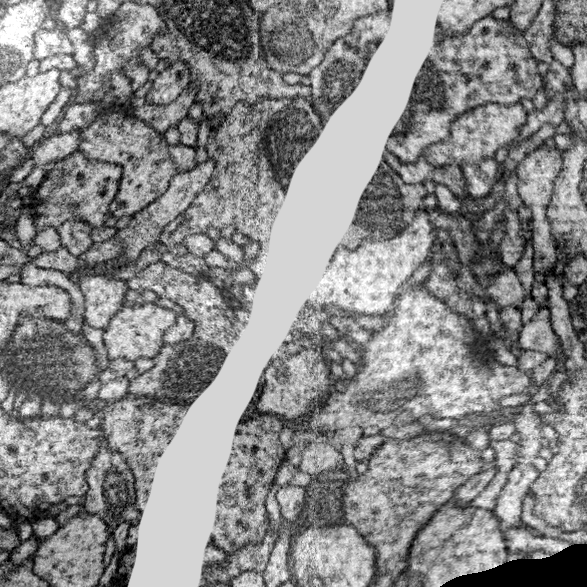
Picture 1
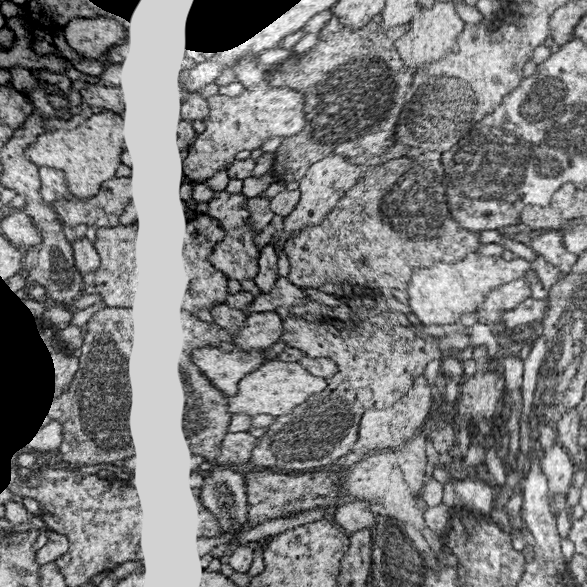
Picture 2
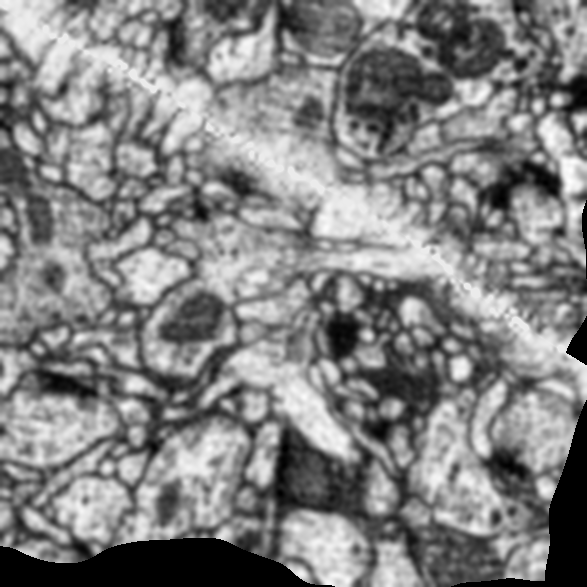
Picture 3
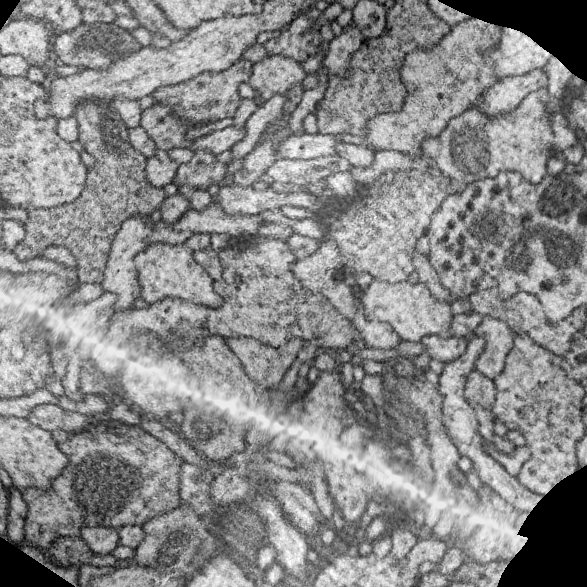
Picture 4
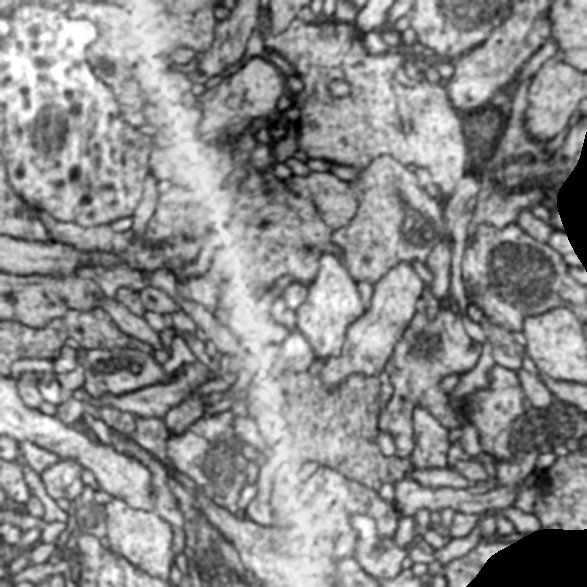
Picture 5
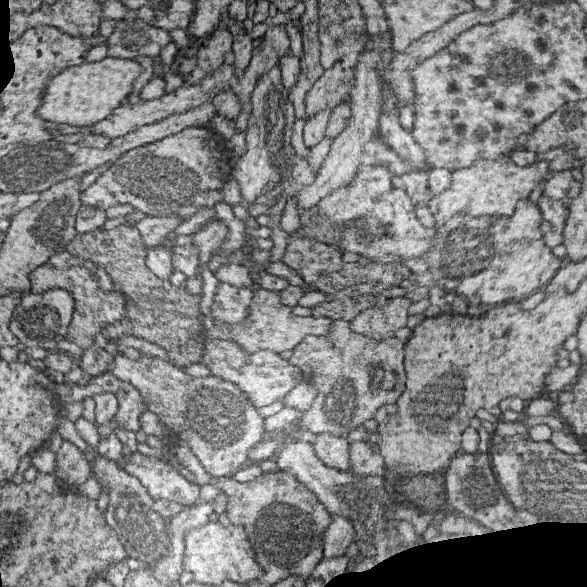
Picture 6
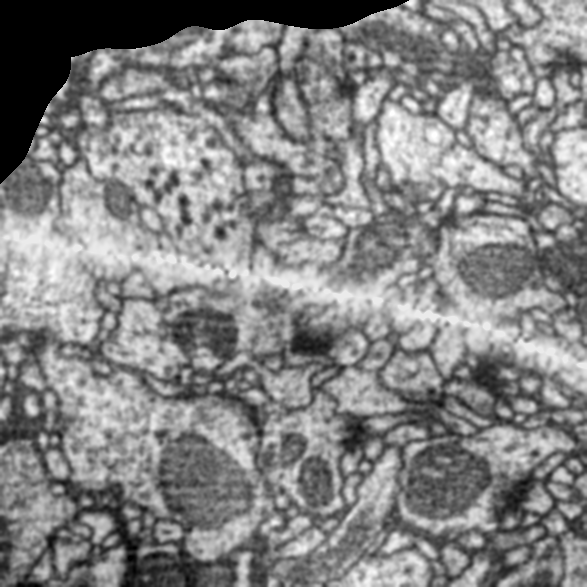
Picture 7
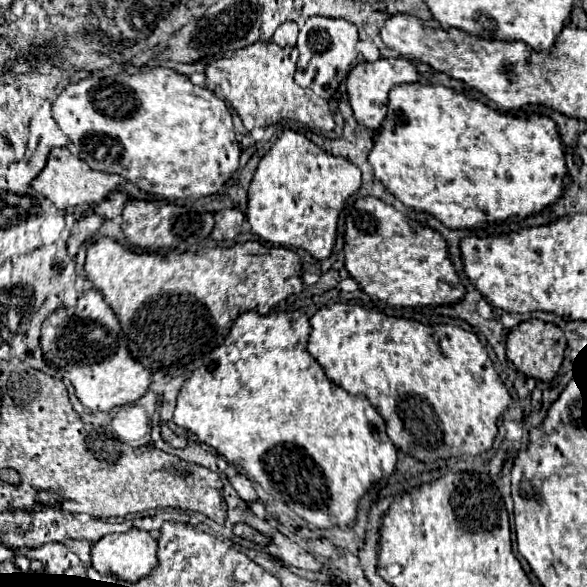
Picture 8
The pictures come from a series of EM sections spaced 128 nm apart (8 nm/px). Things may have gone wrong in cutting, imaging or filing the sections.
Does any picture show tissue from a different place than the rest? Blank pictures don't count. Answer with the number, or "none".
8

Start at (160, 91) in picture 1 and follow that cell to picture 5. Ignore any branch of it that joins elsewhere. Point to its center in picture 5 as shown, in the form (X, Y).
(150, 433)

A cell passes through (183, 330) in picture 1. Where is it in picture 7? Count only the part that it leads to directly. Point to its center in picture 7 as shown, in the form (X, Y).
(350, 348)

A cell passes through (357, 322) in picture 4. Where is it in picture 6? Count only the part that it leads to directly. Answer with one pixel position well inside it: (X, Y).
(388, 232)

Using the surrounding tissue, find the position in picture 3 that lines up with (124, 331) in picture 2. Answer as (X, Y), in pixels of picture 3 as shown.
(64, 211)

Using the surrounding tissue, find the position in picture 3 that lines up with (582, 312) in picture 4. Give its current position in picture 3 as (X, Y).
(517, 97)

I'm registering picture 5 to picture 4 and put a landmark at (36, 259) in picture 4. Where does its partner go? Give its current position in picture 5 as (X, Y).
(407, 446)

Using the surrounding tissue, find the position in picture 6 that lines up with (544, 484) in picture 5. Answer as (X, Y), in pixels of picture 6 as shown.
(73, 490)

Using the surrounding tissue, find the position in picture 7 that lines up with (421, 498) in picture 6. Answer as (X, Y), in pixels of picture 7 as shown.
(221, 585)

